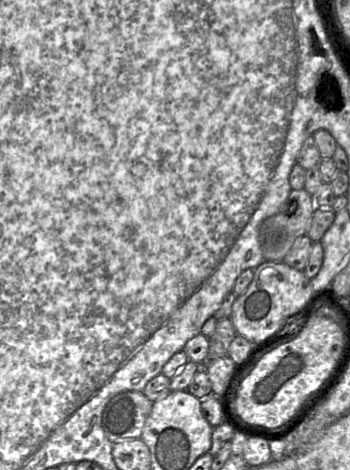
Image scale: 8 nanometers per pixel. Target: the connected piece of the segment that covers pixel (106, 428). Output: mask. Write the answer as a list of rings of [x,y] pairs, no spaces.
[[[125,391],[115,395],[102,414],[102,429],[111,443],[141,439],[153,402],[142,392]]]

